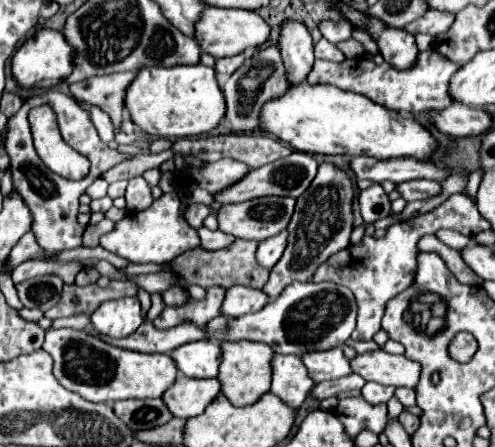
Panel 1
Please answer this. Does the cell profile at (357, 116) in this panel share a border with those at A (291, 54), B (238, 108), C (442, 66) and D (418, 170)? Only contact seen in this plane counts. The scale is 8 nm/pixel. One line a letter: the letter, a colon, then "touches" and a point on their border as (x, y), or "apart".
A: touches (296, 83)
B: touches (267, 102)
C: touches (361, 94)
D: touches (391, 158)

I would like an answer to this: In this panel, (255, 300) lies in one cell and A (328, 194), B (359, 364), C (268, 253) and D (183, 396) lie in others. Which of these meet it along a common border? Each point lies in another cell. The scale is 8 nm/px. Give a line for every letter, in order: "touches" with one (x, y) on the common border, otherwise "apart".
A: touches (265, 294)
B: apart
C: apart
D: apart

